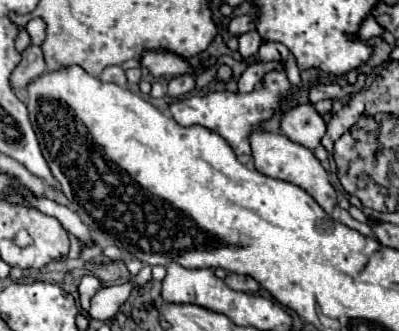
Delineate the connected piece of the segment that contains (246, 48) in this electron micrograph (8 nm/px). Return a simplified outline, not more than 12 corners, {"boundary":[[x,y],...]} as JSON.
{"boundary":[[256,30],[238,37],[243,58],[258,52],[263,40]]}

